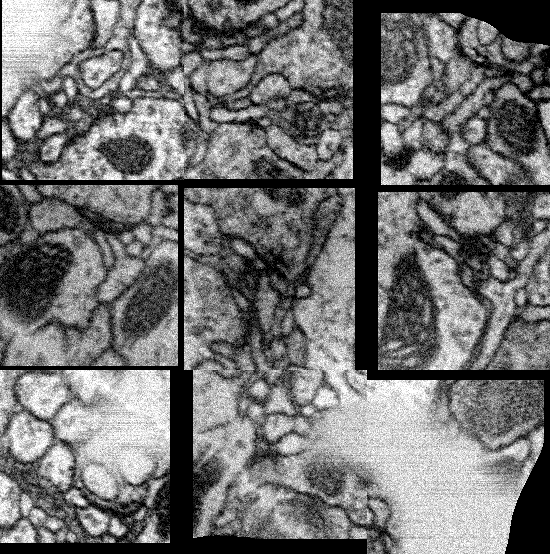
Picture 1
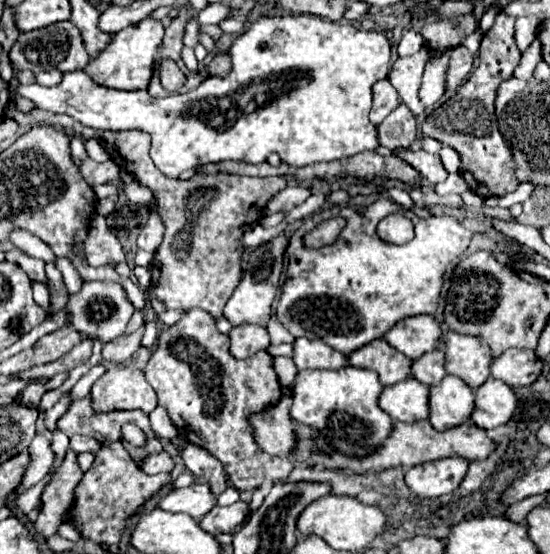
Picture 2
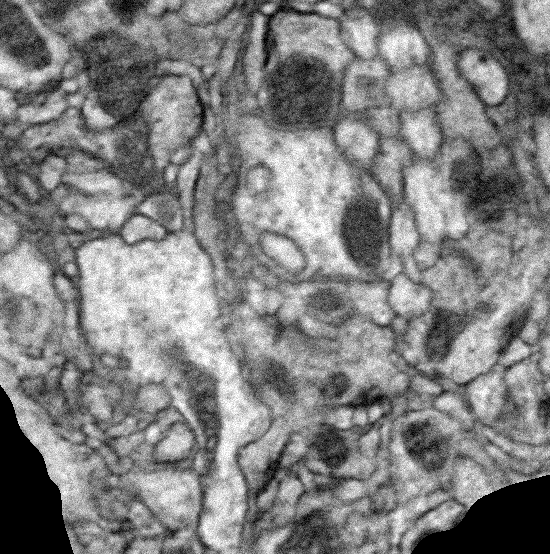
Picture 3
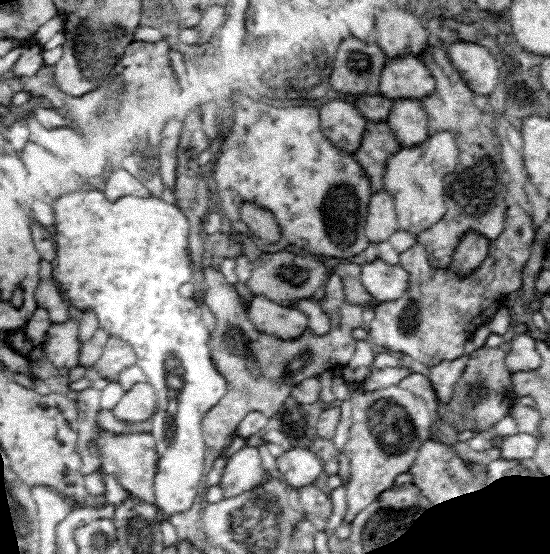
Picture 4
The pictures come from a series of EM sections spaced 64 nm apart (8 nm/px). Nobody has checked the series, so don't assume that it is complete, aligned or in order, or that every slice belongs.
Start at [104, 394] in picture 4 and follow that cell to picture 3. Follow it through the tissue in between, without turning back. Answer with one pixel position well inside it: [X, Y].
[154, 432]

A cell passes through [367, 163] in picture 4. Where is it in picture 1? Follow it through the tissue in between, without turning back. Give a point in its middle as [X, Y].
[83, 347]

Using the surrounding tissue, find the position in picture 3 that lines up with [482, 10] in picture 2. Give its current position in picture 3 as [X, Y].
[25, 162]

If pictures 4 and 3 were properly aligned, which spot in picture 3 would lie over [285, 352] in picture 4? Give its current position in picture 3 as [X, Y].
[319, 380]

